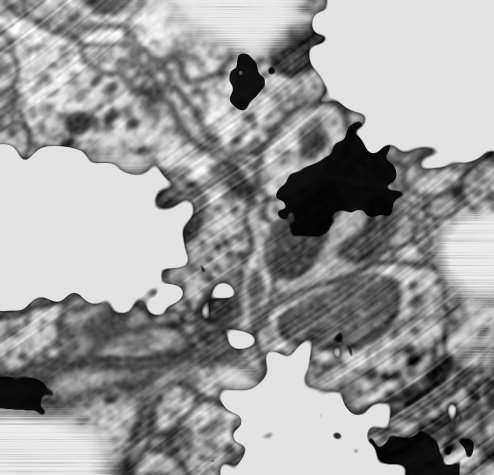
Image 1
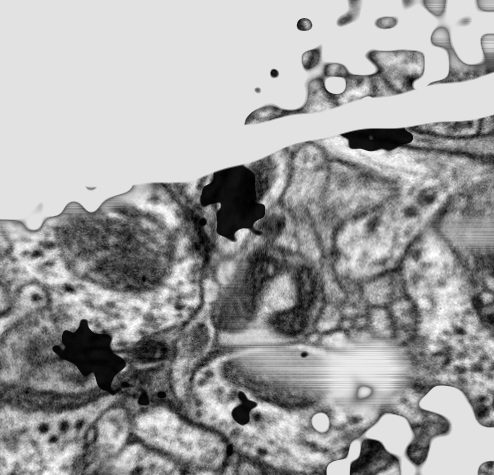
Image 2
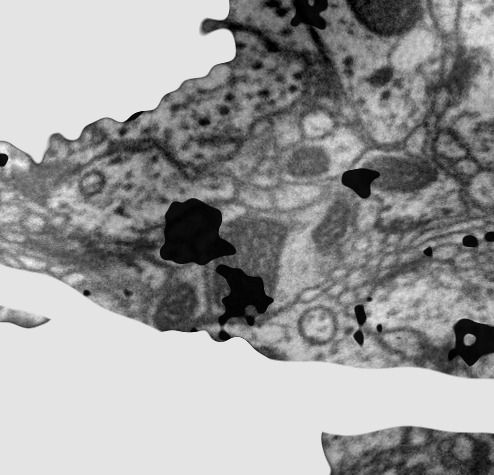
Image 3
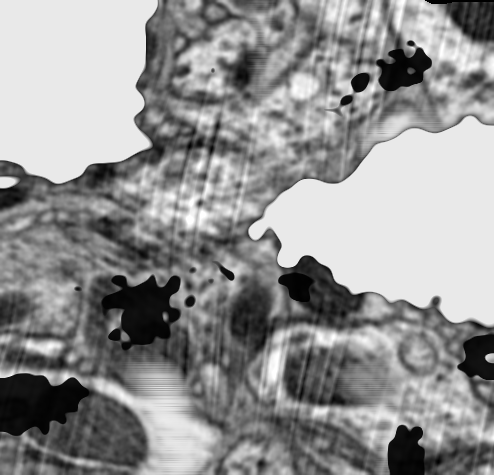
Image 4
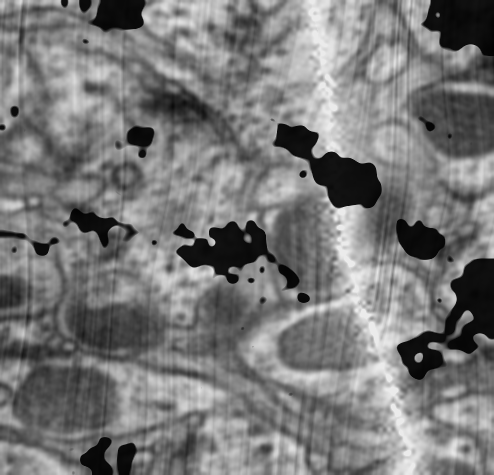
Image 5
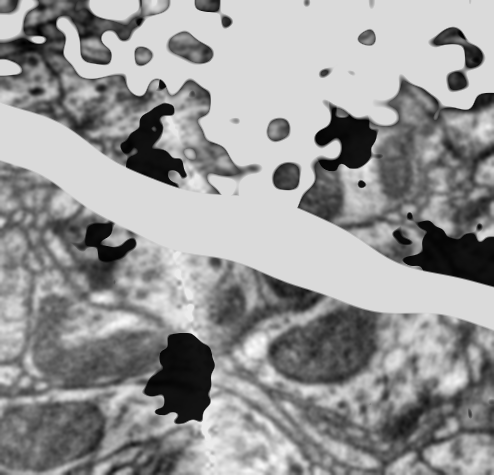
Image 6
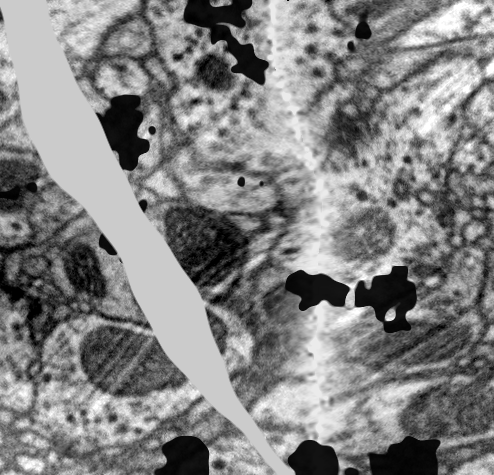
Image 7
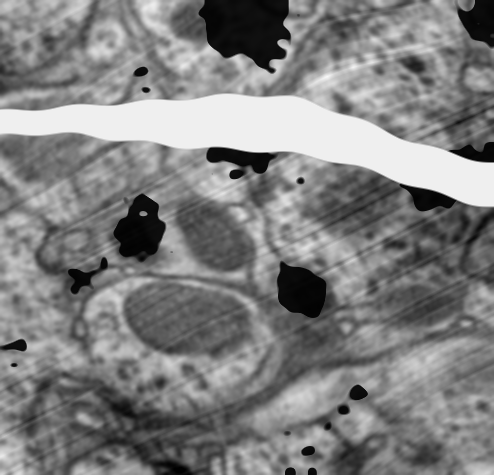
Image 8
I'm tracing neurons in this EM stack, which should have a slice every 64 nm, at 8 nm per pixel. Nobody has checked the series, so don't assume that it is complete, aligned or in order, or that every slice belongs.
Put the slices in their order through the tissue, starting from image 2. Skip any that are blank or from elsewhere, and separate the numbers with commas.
2, 1, 8, 7, 5, 6, 4, 3

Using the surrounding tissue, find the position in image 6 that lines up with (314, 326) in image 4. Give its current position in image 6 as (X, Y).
(289, 311)

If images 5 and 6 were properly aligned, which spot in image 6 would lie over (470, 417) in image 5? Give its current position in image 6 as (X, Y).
(458, 460)

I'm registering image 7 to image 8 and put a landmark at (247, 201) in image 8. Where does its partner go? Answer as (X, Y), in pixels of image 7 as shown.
(264, 210)

